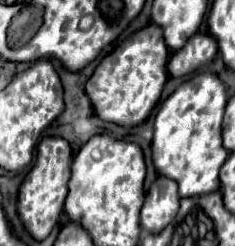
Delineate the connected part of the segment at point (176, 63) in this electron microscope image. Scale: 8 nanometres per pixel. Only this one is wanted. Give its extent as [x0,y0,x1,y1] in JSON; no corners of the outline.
[167,33,217,77]

